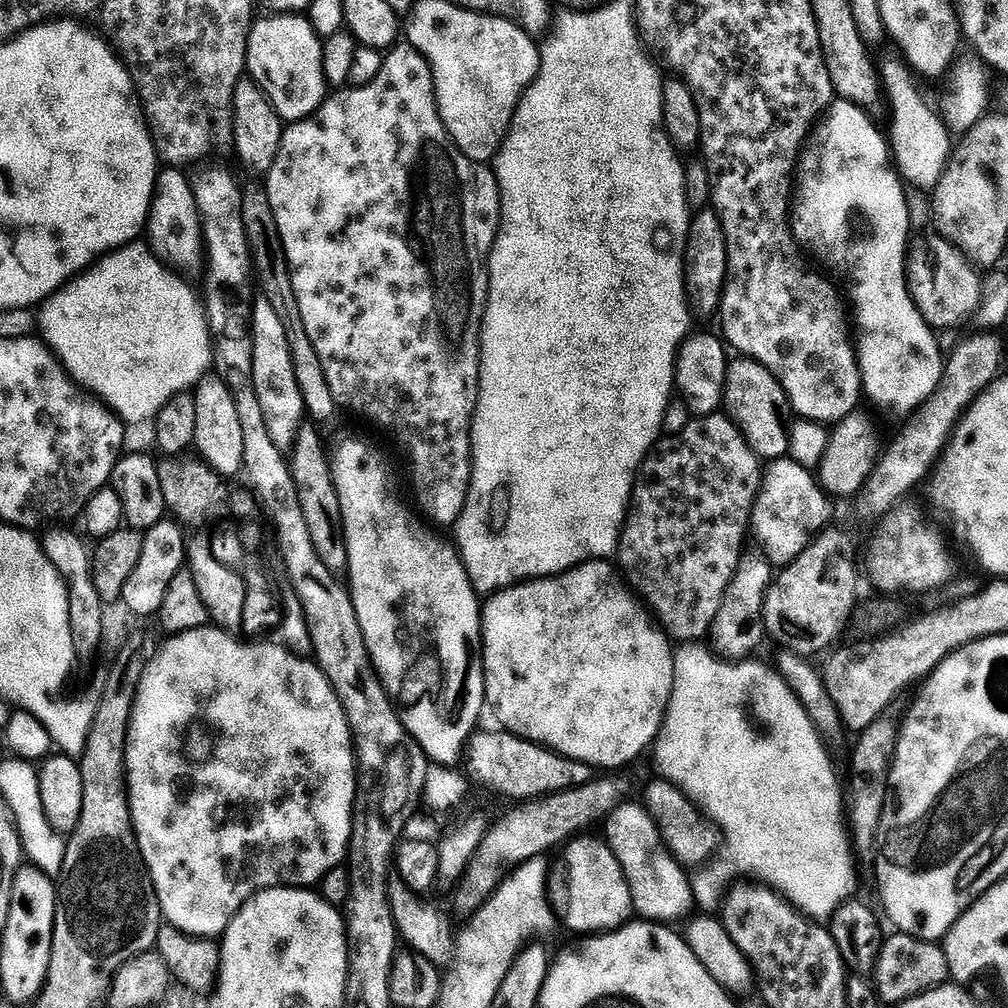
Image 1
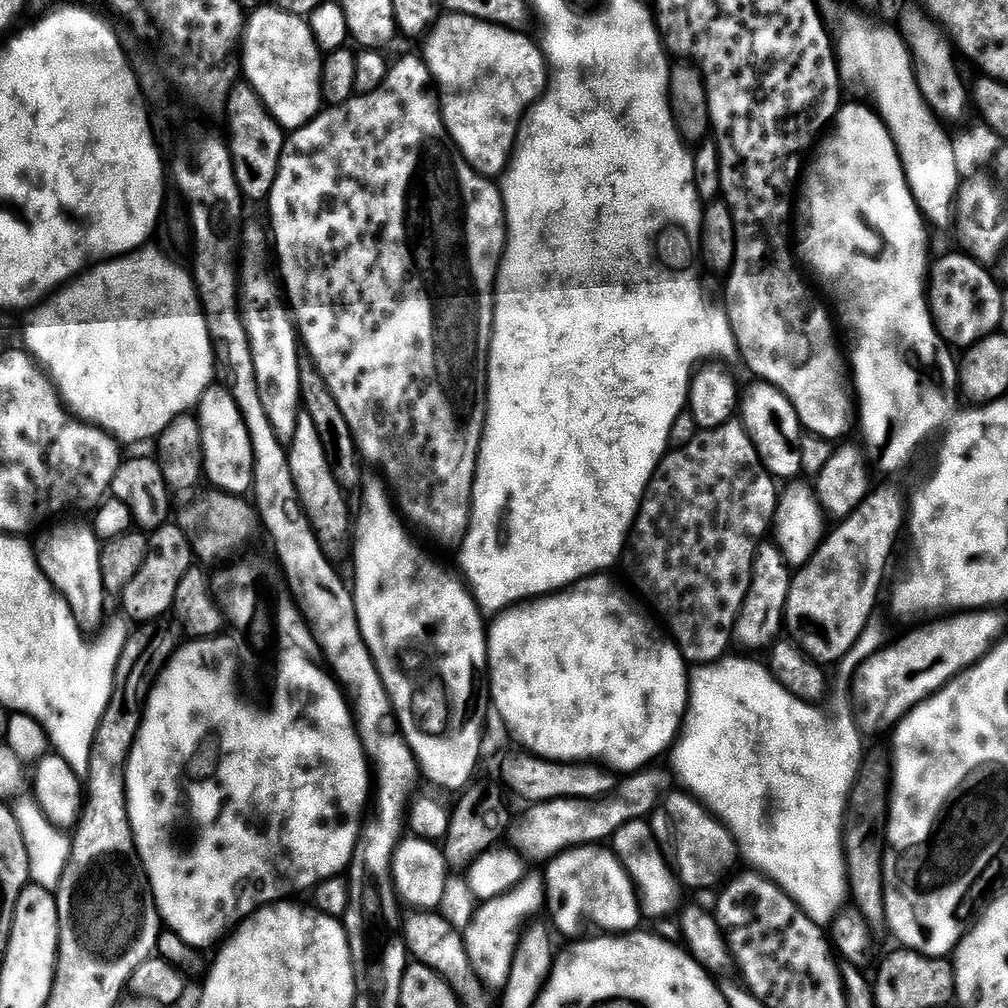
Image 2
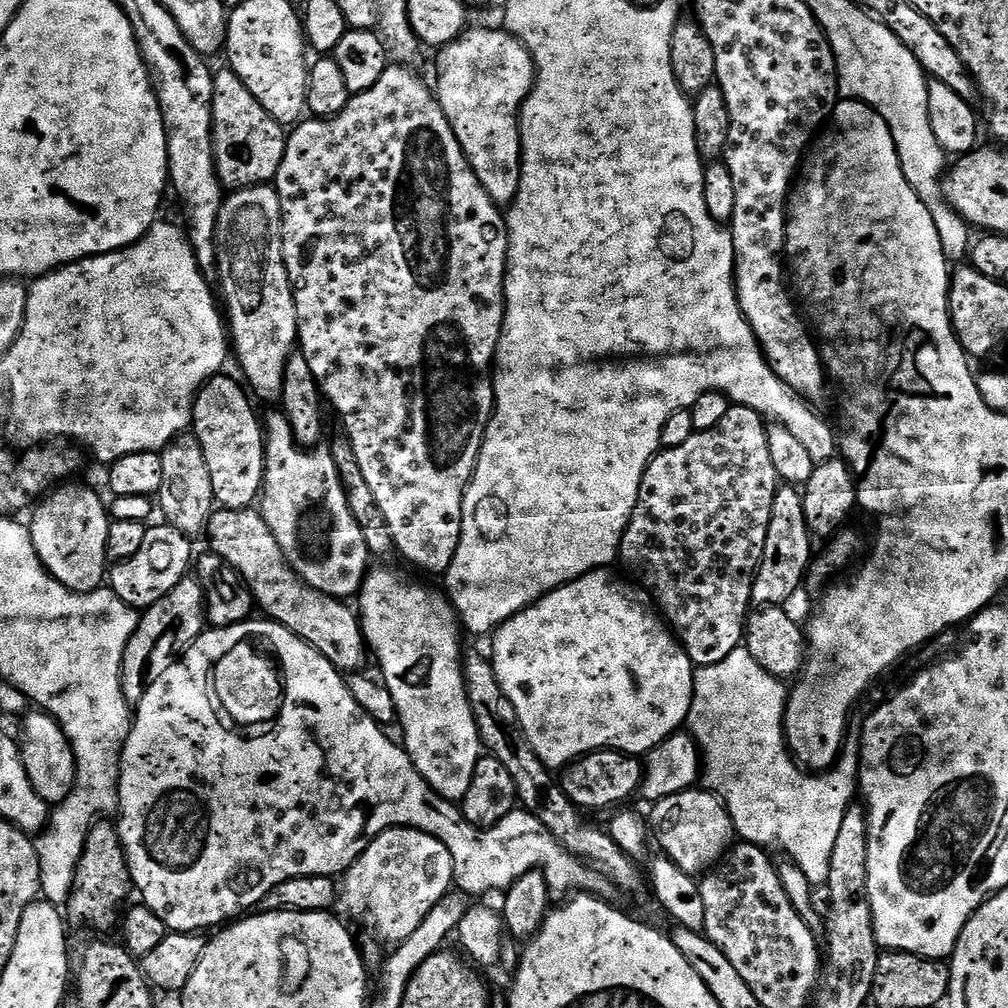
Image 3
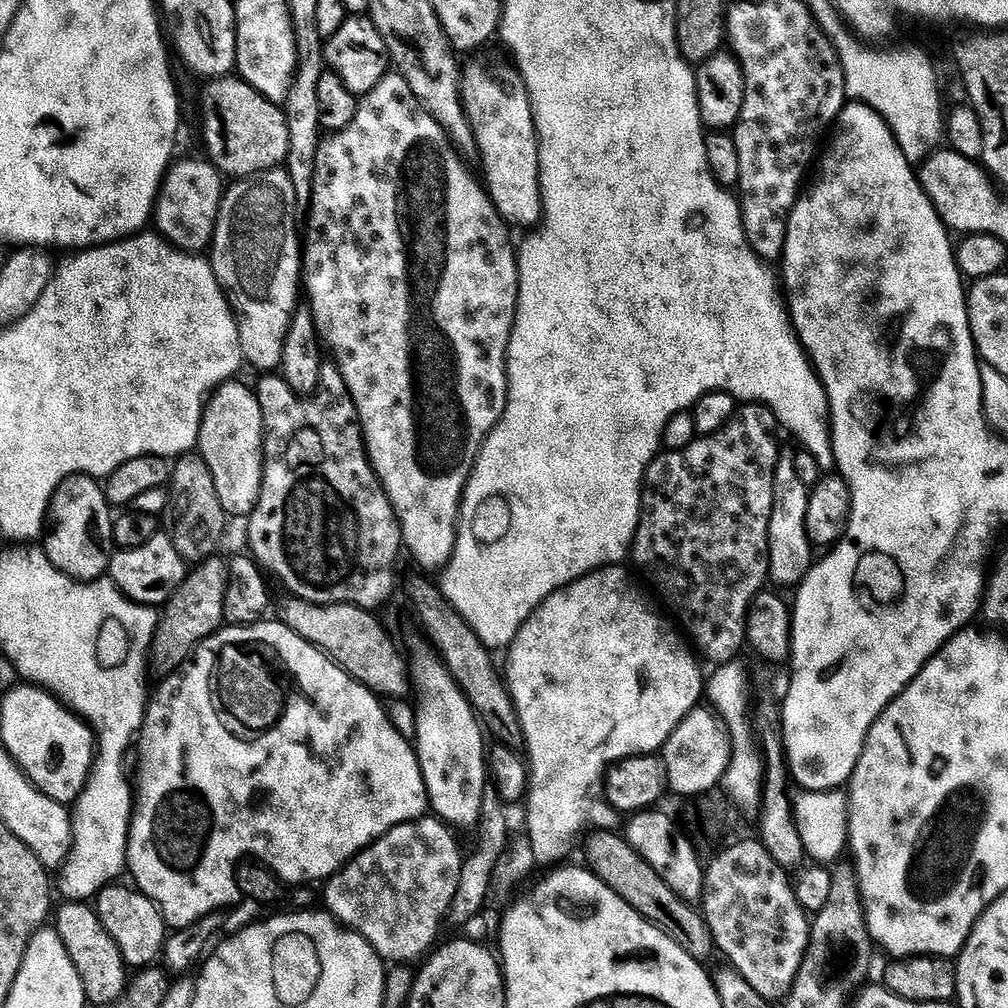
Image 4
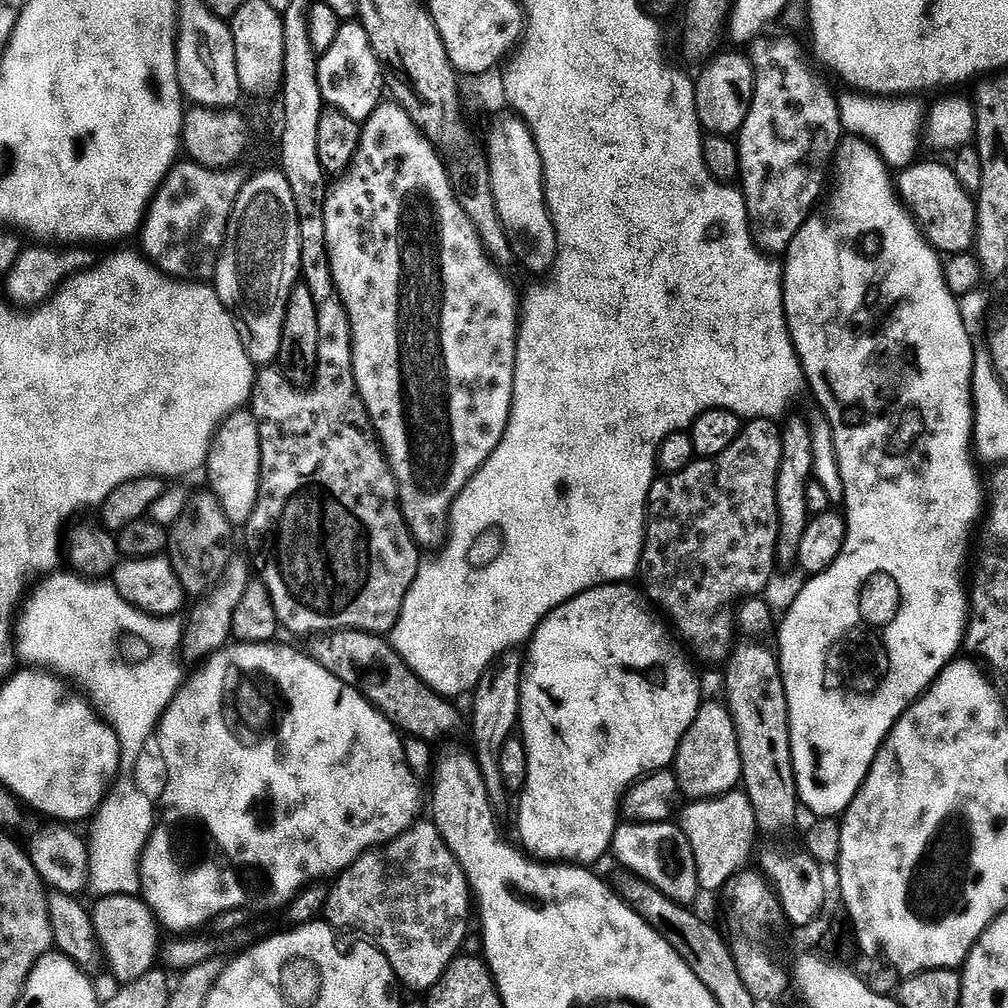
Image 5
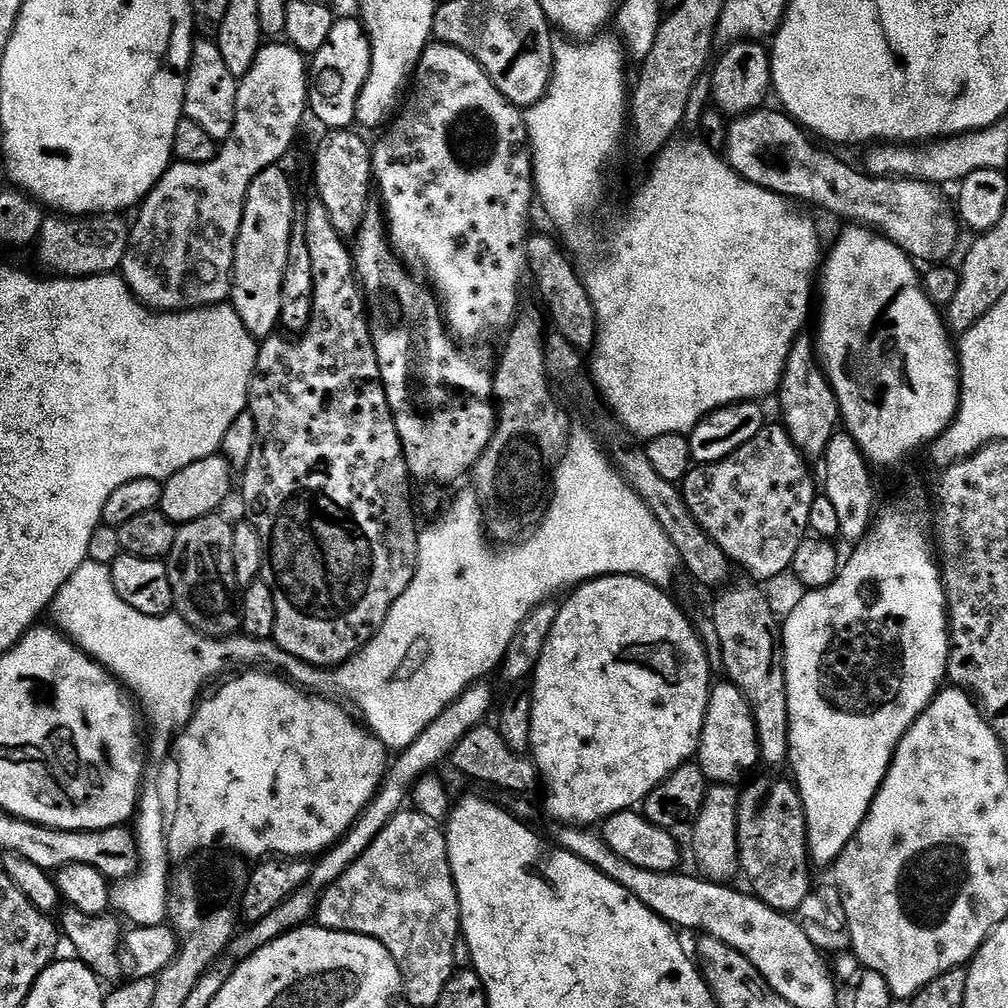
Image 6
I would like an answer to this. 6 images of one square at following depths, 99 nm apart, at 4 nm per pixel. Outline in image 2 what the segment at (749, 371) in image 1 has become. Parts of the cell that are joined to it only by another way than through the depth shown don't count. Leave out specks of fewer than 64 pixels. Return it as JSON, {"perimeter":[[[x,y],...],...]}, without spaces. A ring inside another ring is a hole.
{"perimeter":[[[753,383],[748,393],[743,393],[738,404],[738,416],[758,450],[758,458],[772,477],[780,482],[792,482],[804,472],[802,464],[802,425],[790,398],[772,384]]]}

